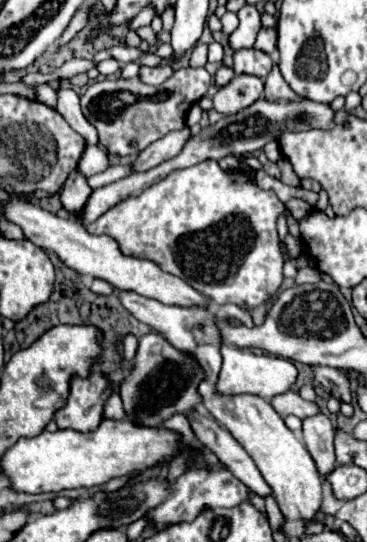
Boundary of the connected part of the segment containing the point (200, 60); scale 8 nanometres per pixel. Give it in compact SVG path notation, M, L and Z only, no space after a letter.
M196 44L192 54L190 54L190 66L192 68L198 68L198 66L204 66L208 60L208 44Z

